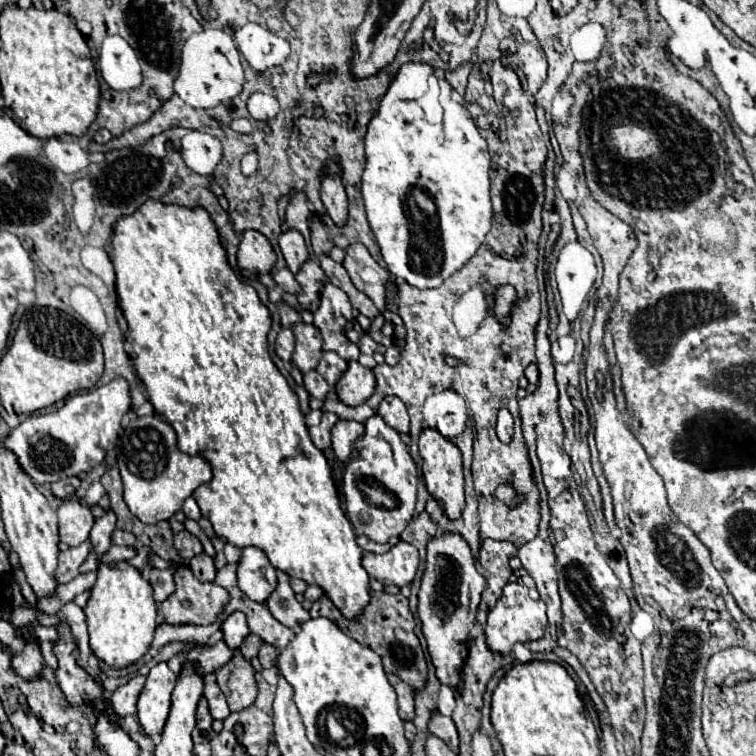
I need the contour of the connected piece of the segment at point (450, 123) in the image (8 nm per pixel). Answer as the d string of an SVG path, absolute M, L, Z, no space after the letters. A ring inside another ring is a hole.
M404 63L400 67L400 71L394 75L386 95L382 97L380 101L380 107L378 111L374 113L374 117L370 119L368 123L368 133L364 137L366 141L366 167L364 167L364 175L362 175L362 195L364 195L364 207L366 207L366 215L368 215L368 223L372 227L372 233L376 237L376 243L382 251L382 257L390 269L392 275L396 275L396 279L404 279L408 281L410 285L414 287L420 287L420 289L428 289L428 287L438 287L444 279L448 279L452 273L460 271L470 259L472 255L478 251L478 247L482 245L486 233L490 231L492 227L492 201L490 197L490 169L491 169L491 157L488 151L488 145L486 145L486 139L480 135L474 119L470 117L468 109L454 99L454 87L446 81L444 73L434 69L432 65L428 63ZM432 75L436 77L436 83L438 83L438 89L432 91L430 89L430 79ZM424 197L428 197L432 201L432 207L424 209Z

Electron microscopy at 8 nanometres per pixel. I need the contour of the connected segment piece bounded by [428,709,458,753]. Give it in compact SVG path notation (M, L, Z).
M434 709L428 729L430 729L432 735L444 739L458 753L458 731L456 731L456 725L454 725L452 717L446 717L438 709Z

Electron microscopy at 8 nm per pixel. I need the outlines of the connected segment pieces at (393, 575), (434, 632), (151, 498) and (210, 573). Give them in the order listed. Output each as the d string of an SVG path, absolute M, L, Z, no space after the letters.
M398 541L384 555L366 553L362 559L362 567L370 577L378 579L384 585L404 587L410 585L418 571L418 551L410 543Z
M446 533L434 537L428 543L426 569L418 593L418 617L422 621L422 633L428 643L428 653L436 669L436 677L442 685L452 687L456 695L462 693L462 671L468 659L468 641L472 637L470 631L476 623L476 611L484 587L486 581L476 569L476 561L468 543L460 535Z
M158 415L150 417L138 417L128 423L120 437L120 453L118 453L118 467L124 483L124 501L132 515L136 515L142 523L158 523L174 517L180 509L182 503L194 493L196 487L208 483L212 479L212 471L208 463L202 457L190 457L176 447L176 433L174 429L162 421Z
M206 553L194 555L194 557L188 561L188 567L190 567L192 573L196 575L196 579L200 579L200 581L214 581L214 577L216 577L214 561L212 561L212 557L208 557Z

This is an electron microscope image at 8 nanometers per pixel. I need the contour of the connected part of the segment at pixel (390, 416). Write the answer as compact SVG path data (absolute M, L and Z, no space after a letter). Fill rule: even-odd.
M388 395L382 399L380 407L378 407L378 415L396 431L404 431L408 433L410 429L410 423L408 423L408 413L406 413L406 407L402 403L402 399L394 397L394 395Z

